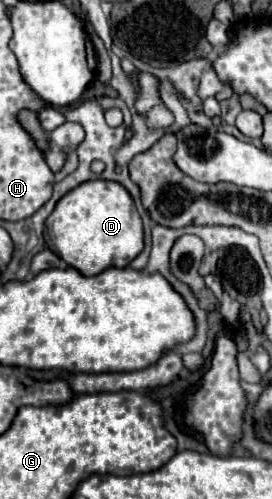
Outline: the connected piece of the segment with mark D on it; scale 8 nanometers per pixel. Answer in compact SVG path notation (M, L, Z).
M91 180L67 192L45 222L45 242L83 276L97 276L109 266L129 266L143 250L143 224L129 192L109 180Z

